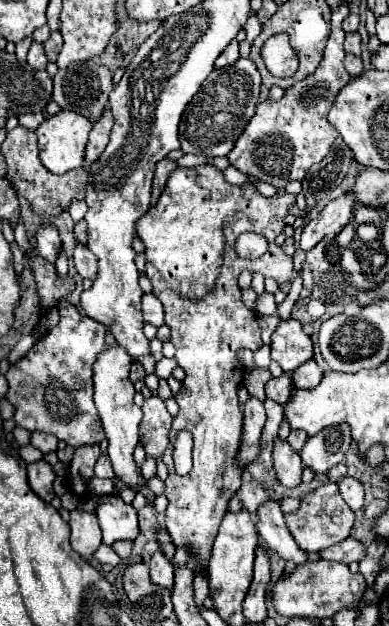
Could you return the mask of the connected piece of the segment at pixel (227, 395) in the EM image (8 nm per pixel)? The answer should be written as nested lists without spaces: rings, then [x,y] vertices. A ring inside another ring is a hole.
[[[210,163],[186,169],[178,167],[168,177],[166,187],[156,205],[148,209],[148,213],[136,223],[136,237],[146,247],[146,275],[152,283],[152,293],[164,305],[164,323],[170,327],[170,341],[176,347],[174,359],[184,369],[186,379],[182,381],[182,389],[174,395],[176,403],[180,405],[180,413],[172,421],[170,435],[176,437],[180,429],[188,429],[194,435],[194,467],[188,475],[178,477],[174,471],[172,461],[172,443],[164,451],[162,461],[168,465],[168,479],[164,481],[164,495],[168,499],[166,507],[166,531],[172,537],[176,547],[188,545],[192,553],[200,555],[200,565],[206,567],[208,563],[208,549],[212,549],[212,537],[216,537],[216,529],[226,515],[228,501],[238,491],[242,483],[242,469],[236,465],[236,453],[240,445],[242,433],[242,411],[236,395],[236,385],[244,379],[244,367],[238,361],[240,349],[260,349],[260,327],[257,315],[242,303],[240,289],[238,289],[238,275],[248,269],[252,273],[262,273],[264,277],[276,279],[280,285],[292,279],[292,257],[288,257],[274,239],[286,227],[286,215],[290,213],[288,207],[296,205],[296,195],[274,195],[262,197],[250,183],[244,185],[230,185],[224,181],[222,171],[212,167]],[[254,231],[266,237],[268,251],[258,259],[240,259],[234,251],[234,241],[240,233]]]

